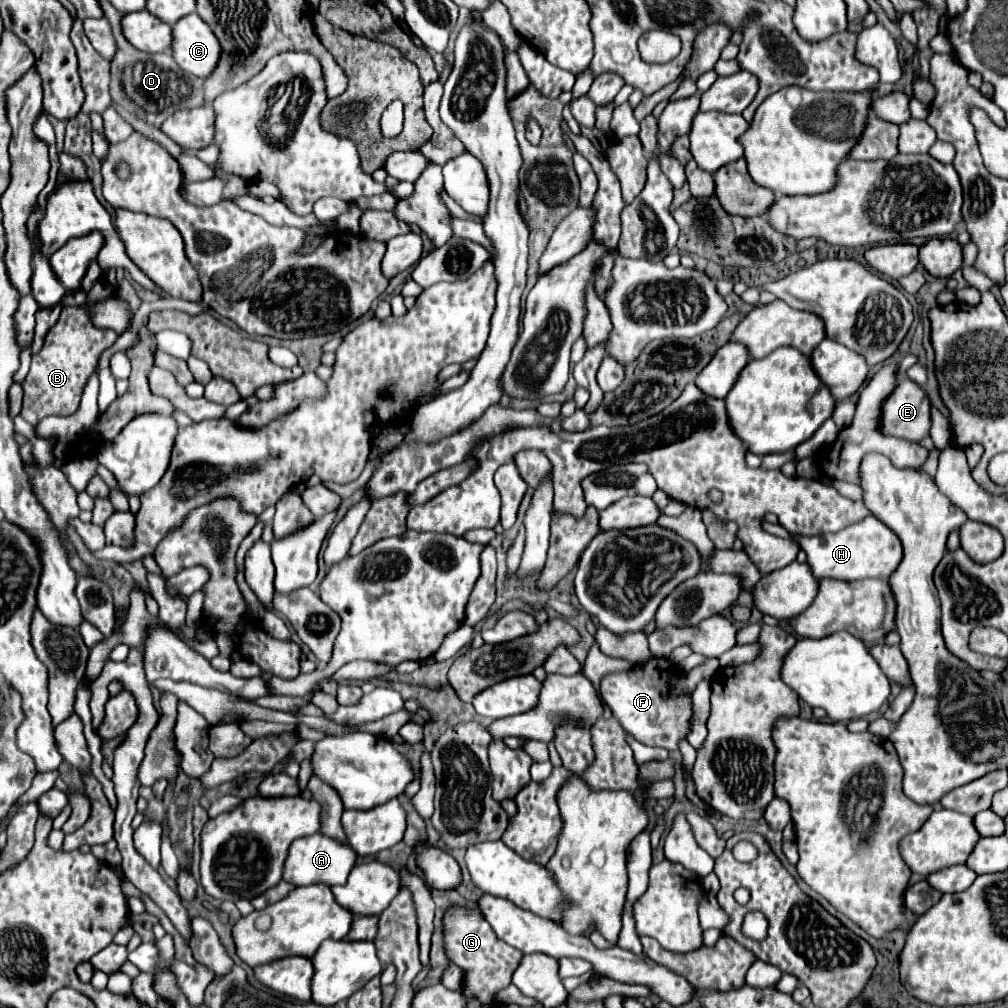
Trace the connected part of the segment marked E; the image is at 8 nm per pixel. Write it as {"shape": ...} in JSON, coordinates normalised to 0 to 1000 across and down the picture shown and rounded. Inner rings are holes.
{"shape":[[[902,376],[892,378],[888,388],[884,388],[884,394],[876,398],[872,426],[876,432],[900,438],[922,434],[924,406],[918,388]]]}

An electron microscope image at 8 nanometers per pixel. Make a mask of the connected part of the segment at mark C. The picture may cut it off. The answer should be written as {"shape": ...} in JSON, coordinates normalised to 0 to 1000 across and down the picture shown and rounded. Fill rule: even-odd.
{"shape":[[[189,13],[172,25],[172,37],[172,57],[178,66],[195,76],[207,76],[219,57],[219,45],[209,27]]]}

